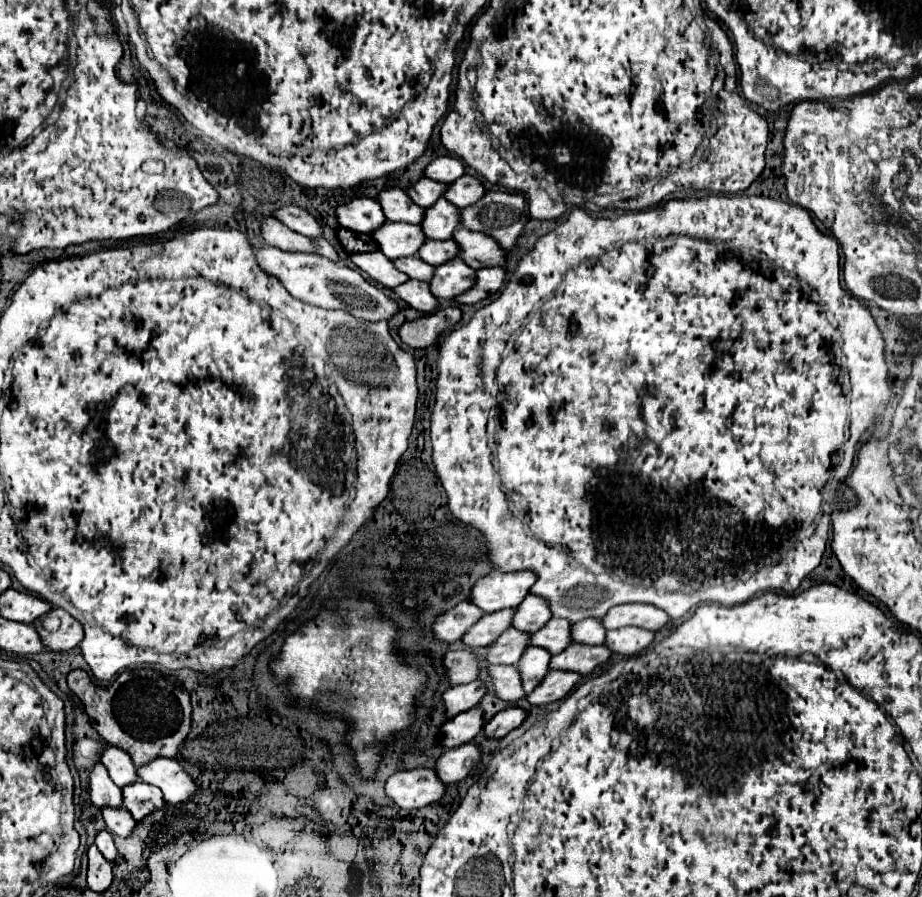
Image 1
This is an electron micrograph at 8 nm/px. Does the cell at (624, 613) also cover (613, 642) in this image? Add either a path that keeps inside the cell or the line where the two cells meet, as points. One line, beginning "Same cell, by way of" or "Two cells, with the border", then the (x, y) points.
Two cells, with the border (608, 631), (629, 626), (638, 626), (642, 629), (647, 629), (650, 631), (654, 630), (656, 633)

